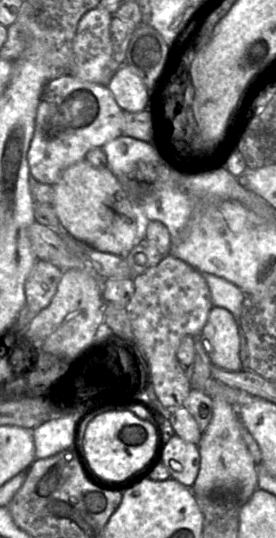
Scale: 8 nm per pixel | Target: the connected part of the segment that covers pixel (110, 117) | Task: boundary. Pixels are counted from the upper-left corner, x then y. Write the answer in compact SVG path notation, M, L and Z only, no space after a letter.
M64 74L59 76L58 78L51 79L46 84L40 98L40 102L36 112L34 134L27 154L30 178L40 183L53 186L68 167L77 162L85 160L86 154L90 149L95 147L103 147L107 142L121 136L123 134L122 133L123 120L124 111L117 105L112 93L110 92L107 86L80 80L72 76L71 74Z

